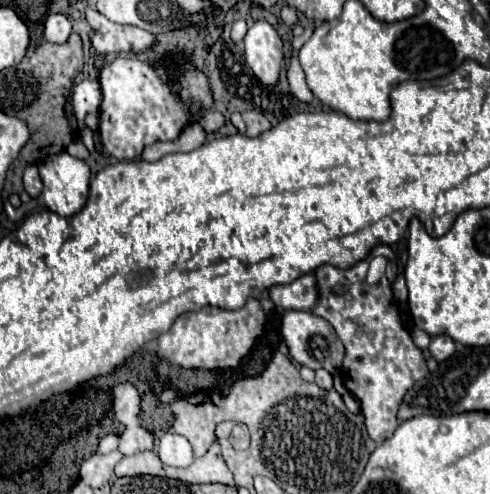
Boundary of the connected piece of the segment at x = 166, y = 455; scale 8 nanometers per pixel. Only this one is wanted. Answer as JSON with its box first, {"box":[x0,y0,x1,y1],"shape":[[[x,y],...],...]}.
{"box":[158,432,194,466],"shape":[[[164,432],[160,436],[158,456],[166,466],[188,466],[194,460],[194,452],[190,442],[174,432]]]}

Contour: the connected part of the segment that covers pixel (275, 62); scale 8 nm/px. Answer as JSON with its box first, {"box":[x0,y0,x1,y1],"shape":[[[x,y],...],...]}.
{"box":[244,20,282,84],"shape":[[[254,20],[244,36],[246,64],[262,84],[276,84],[282,68],[282,40],[266,20]]]}

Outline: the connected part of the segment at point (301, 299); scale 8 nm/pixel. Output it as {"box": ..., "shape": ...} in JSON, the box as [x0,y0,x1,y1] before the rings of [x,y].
{"box":[270,274,316,310],"shape":[[[304,274],[290,284],[272,286],[270,298],[284,310],[312,310],[316,306],[316,276]]]}

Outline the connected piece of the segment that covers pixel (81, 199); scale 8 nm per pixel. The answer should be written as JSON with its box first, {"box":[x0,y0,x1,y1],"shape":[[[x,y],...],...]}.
{"box":[3,152,90,222],"shape":[[[60,152],[60,154],[48,156],[38,166],[38,170],[40,170],[40,178],[44,182],[44,190],[36,200],[22,204],[19,208],[14,208],[8,200],[3,202],[3,210],[11,221],[18,222],[39,206],[46,206],[46,208],[50,208],[52,212],[56,212],[60,216],[72,216],[72,214],[80,212],[84,208],[84,204],[88,200],[88,186],[90,186],[90,168],[86,166],[86,162],[70,156],[68,152]]]}

